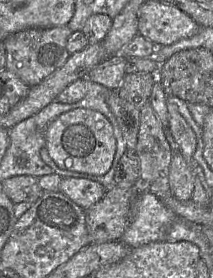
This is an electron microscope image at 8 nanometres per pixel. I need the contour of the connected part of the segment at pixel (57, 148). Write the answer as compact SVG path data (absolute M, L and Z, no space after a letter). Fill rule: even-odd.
M79 108L61 114L48 124L45 141L50 157L60 169L97 176L110 170L116 151L111 124L93 109Z

